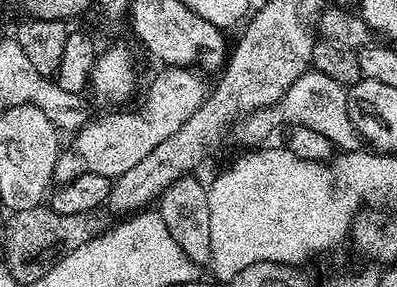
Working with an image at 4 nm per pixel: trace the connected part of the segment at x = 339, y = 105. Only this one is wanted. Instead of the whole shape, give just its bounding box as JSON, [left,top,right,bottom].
[232,70,361,151]

